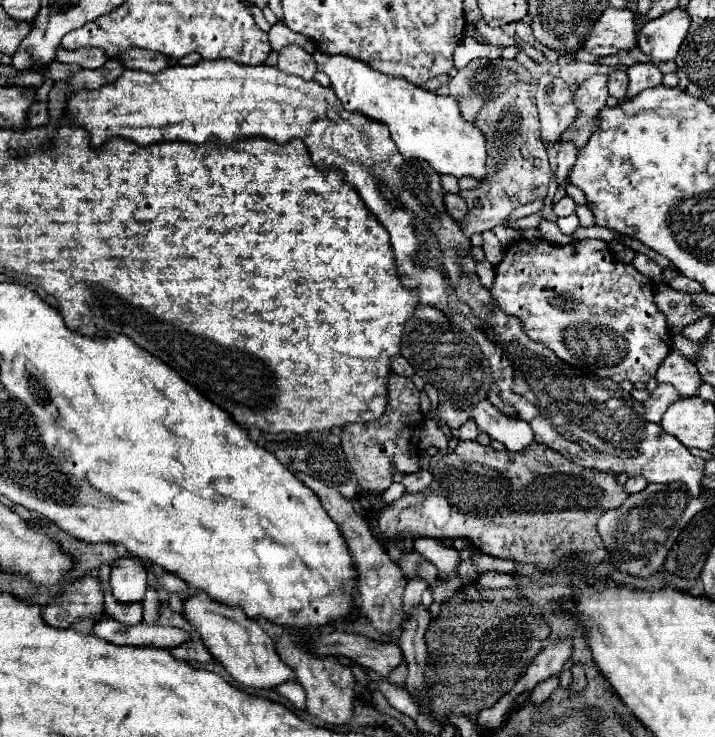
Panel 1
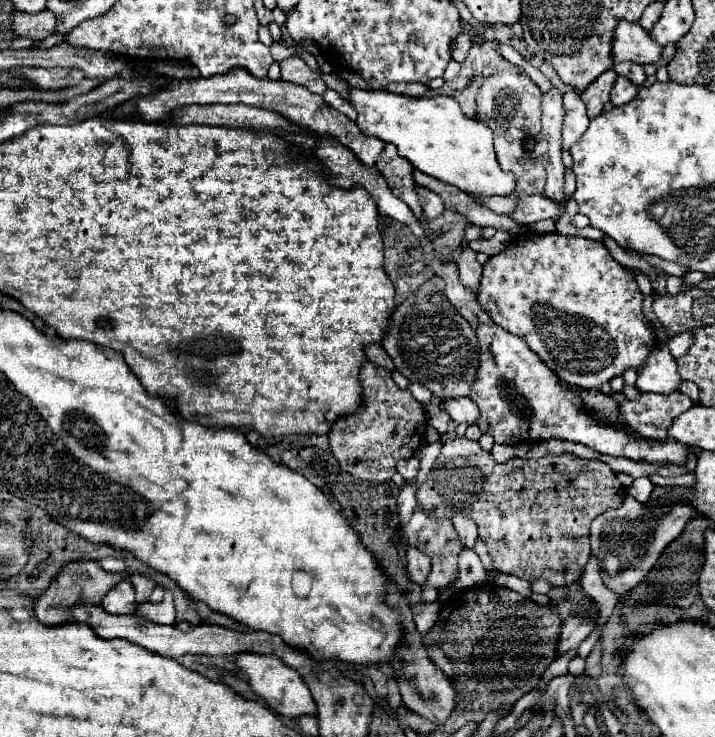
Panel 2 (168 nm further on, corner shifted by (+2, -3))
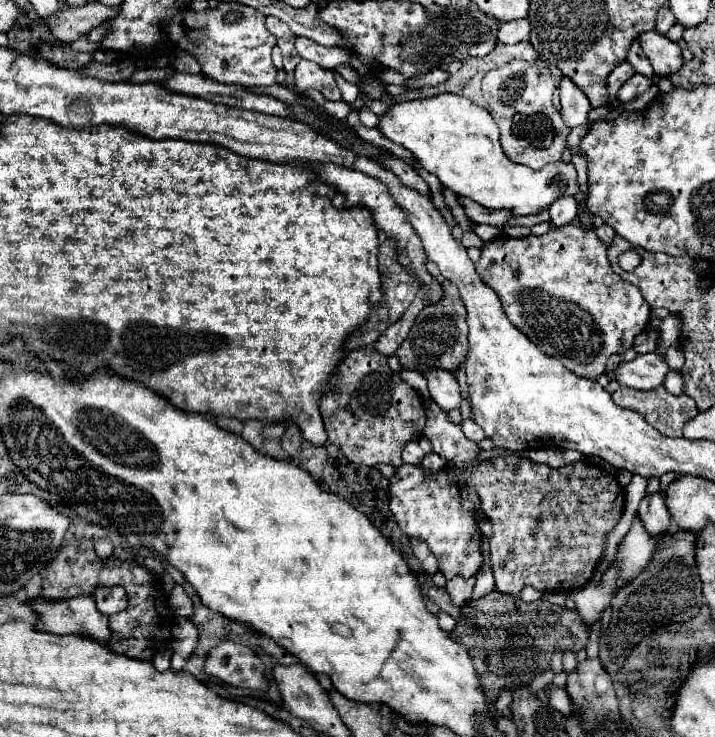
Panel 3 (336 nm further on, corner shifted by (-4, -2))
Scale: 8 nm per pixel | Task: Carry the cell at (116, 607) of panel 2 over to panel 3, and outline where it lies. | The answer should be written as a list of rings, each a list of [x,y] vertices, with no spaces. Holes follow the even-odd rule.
[[[98,586],[92,596],[94,596],[94,600],[96,600],[96,608],[98,608],[100,612],[104,612],[106,616],[112,616],[112,614],[116,614],[116,612],[122,612],[122,610],[128,606],[128,602],[126,602],[126,592],[124,592],[124,588],[120,588],[120,586],[112,586],[112,588],[108,588],[108,586]]]

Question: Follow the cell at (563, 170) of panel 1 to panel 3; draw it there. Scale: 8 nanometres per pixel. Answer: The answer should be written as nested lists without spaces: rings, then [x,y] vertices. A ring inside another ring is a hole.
[[[562,78],[560,82],[560,104],[562,104],[562,118],[570,128],[588,124],[588,112],[590,112],[590,102],[586,94],[570,80]]]

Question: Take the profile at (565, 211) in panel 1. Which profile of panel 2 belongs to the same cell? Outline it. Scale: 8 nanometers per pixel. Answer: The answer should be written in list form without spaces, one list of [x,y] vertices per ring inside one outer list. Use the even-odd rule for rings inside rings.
[[[544,195],[538,197],[526,197],[518,201],[518,209],[510,215],[514,221],[530,225],[542,219],[558,219],[562,215],[560,205],[554,205],[552,199],[546,199]]]

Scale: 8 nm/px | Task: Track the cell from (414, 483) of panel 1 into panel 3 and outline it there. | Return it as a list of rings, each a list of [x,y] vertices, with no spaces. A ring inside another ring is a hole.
[[[410,440],[404,448],[402,448],[402,460],[406,464],[420,464],[424,458],[422,448],[418,446],[418,440]]]

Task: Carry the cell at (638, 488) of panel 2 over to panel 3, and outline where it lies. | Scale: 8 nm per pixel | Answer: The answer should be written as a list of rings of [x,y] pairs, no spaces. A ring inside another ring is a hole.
[[[660,494],[646,496],[640,502],[638,516],[640,516],[640,520],[644,524],[644,530],[648,534],[652,534],[652,536],[668,534],[668,530],[670,530],[670,514],[668,514],[668,508],[666,508],[664,498]]]

